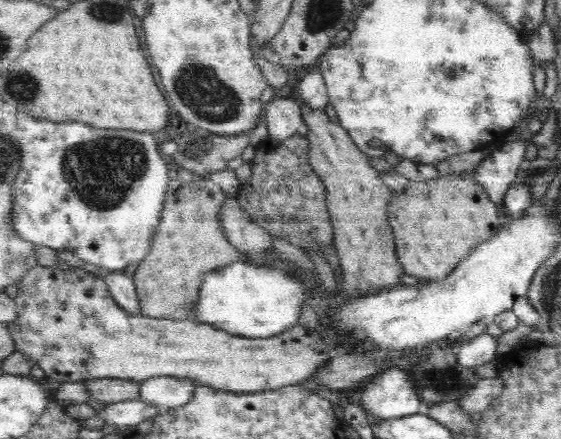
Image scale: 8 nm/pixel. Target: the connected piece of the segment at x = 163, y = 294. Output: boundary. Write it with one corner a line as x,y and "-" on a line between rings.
195,177
192,182
181,184
177,190
171,190
165,196
164,208
160,214
161,222
151,240
149,254
138,264
133,281
141,315
173,320
187,319
199,299
205,275
238,261
243,258
243,254
230,243
221,227
220,208
227,202
227,195
209,178

